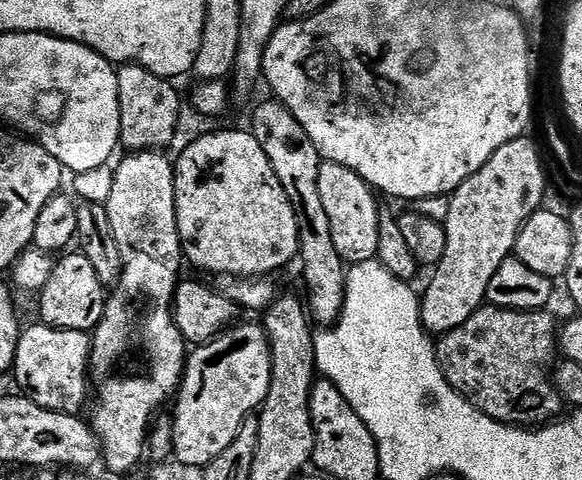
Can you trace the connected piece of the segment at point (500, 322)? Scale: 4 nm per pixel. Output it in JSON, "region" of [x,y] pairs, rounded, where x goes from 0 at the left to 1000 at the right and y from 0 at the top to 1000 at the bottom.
{"region":[[[842,638],[821,642],[806,671],[785,679],[785,688],[766,694],[756,706],[761,710],[753,710],[751,765],[761,775],[763,794],[777,800],[835,867],[863,883],[918,892],[948,881],[969,856],[971,844],[943,781],[957,750],[957,673],[943,652],[940,646],[897,650]]]}

